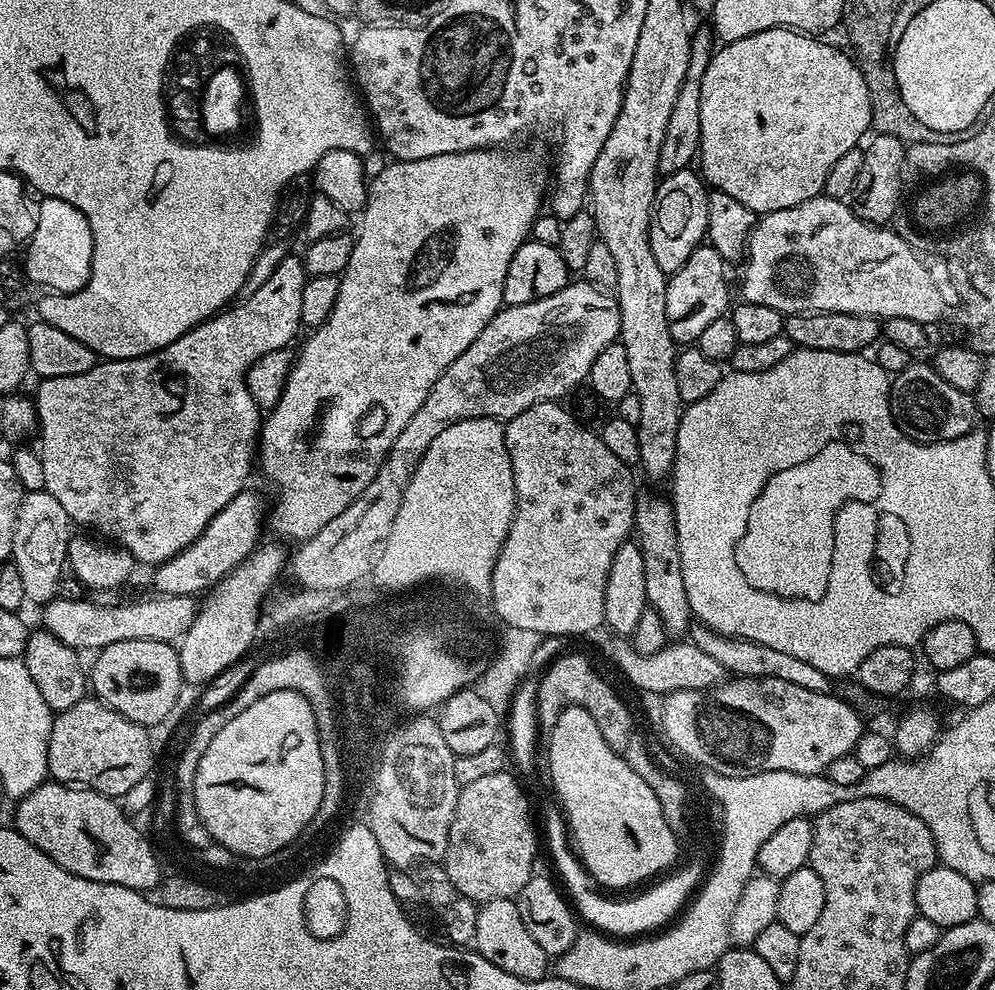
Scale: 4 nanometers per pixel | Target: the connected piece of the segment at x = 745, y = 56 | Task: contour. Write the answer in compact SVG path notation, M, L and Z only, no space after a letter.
M771 28L762 30L758 34L750 34L750 38L738 38L729 44L721 43L713 51L710 62L706 66L706 74L702 74L700 87L700 151L698 153L698 165L700 164L698 172L709 189L730 194L734 202L742 202L742 206L757 214L786 210L790 206L798 206L810 198L821 195L834 162L838 162L842 154L857 147L865 139L864 131L872 128L872 115L870 114L870 94L866 90L860 65L848 52L849 57L846 53L839 52L834 45L823 44L820 40L823 39L812 34L794 32L791 28Z

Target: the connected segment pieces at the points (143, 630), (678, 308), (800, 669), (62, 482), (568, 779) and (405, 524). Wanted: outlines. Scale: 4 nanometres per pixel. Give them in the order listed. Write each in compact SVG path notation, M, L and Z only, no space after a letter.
M158 594L150 600L134 604L95 604L92 600L62 600L55 598L43 605L43 631L57 636L66 646L77 650L99 650L123 640L153 640L172 644L190 630L198 611L195 596L165 596Z
M705 242L698 245L694 254L686 258L680 269L668 276L666 286L666 318L673 340L680 346L695 345L696 340L719 316L730 308L728 300L728 280L724 277L726 262L718 250Z
M703 626L691 629L690 640L698 646L698 650L710 654L710 658L715 658L723 666L725 673L733 677L749 676L755 680L782 678L782 682L794 682L794 686L803 686L806 690L829 691L830 677L825 669L810 666L810 662L802 662L802 658L793 658L791 654L785 654L782 650L773 650L770 646L762 646L749 640L734 640L731 636L723 636Z
M289 254L278 262L274 274L262 282L259 290L254 294L243 297L239 302L233 303L227 310L221 310L216 315L205 320L196 328L191 328L185 336L170 342L170 346L158 349L148 356L139 356L129 360L104 360L98 362L86 374L74 374L66 378L41 379L40 389L34 395L36 406L36 419L38 421L38 451L42 462L42 478L44 490L58 500L59 505L66 510L71 523L84 528L93 528L93 533L107 538L114 545L119 545L131 554L136 562L141 565L155 566L164 564L174 558L190 542L194 542L206 530L206 526L228 505L240 492L245 491L248 475L254 472L254 461L258 456L258 441L262 427L262 409L256 405L248 389L248 371L262 354L270 354L270 350L289 347L296 336L296 331L301 331L302 325L302 290L304 284L310 279L304 271L304 261L299 255Z
M567 708L554 722L554 730L547 733L546 740L548 772L568 815L566 824L575 851L589 877L597 885L643 885L647 876L657 875L656 868L671 869L674 837L665 825L662 806L656 804L654 790L646 786L633 765L628 765L625 757L616 756L600 739L598 722L586 710Z
M474 418L446 426L446 430L430 442L406 486L394 526L374 561L371 579L376 579L378 587L396 592L437 576L440 580L465 584L472 592L487 593L492 587L492 571L515 509L514 474L504 445L504 424L499 420Z

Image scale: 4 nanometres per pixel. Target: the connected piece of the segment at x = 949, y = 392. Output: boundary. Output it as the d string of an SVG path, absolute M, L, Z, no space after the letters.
M913 362L906 370L895 373L890 380L892 389L890 410L894 422L911 440L920 444L942 444L946 440L962 438L977 427L978 413L975 399L962 390L954 390L950 382L936 373L931 363Z

